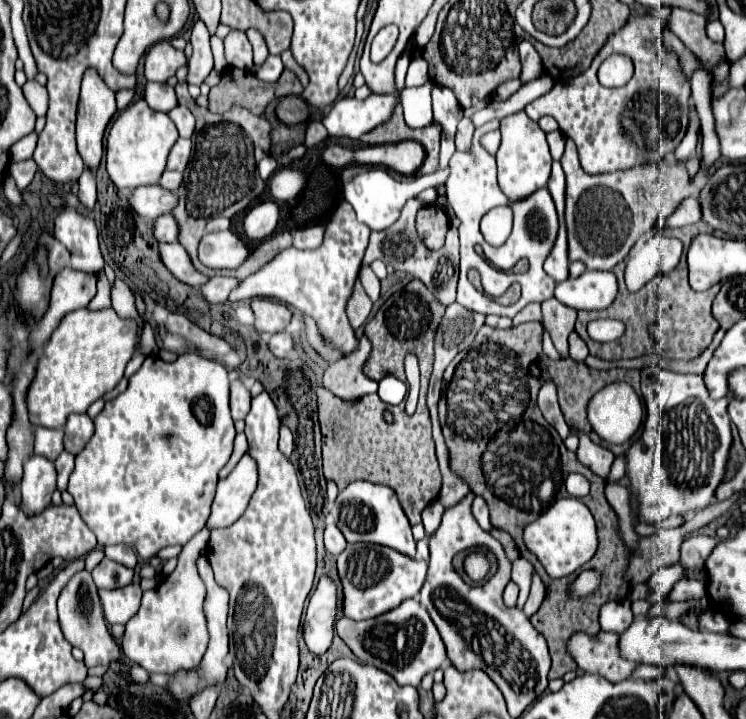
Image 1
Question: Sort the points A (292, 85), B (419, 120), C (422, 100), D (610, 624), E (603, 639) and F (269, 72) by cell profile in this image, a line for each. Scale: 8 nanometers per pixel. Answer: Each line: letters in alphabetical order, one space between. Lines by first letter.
A
B C
D
E
F

